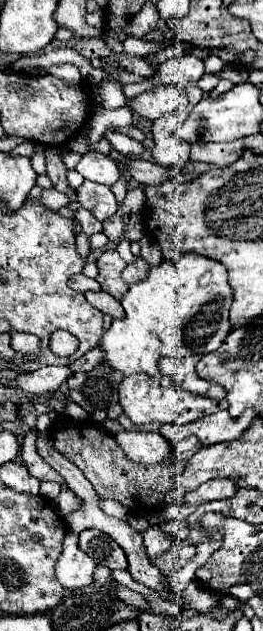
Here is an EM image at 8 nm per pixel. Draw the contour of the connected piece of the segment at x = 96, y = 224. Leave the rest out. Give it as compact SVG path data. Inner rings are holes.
M77 209L75 211L75 219L81 223L85 235L93 235L93 233L101 233L103 231L101 221L97 221L87 209Z

